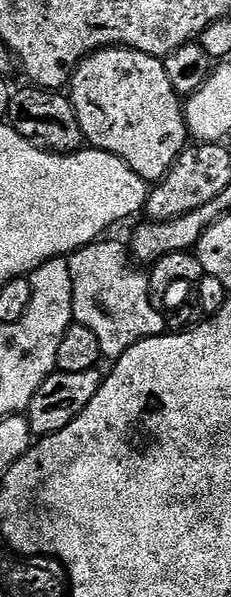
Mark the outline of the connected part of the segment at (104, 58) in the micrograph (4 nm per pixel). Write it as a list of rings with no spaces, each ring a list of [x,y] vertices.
[[[109,46],[106,50],[89,54],[72,73],[70,97],[78,124],[82,124],[85,143],[118,156],[143,182],[161,182],[174,160],[178,160],[178,156],[189,145],[188,122],[184,118],[181,95],[174,92],[174,84],[170,84],[170,79],[166,77],[163,61],[146,52],[127,50],[124,46]]]

